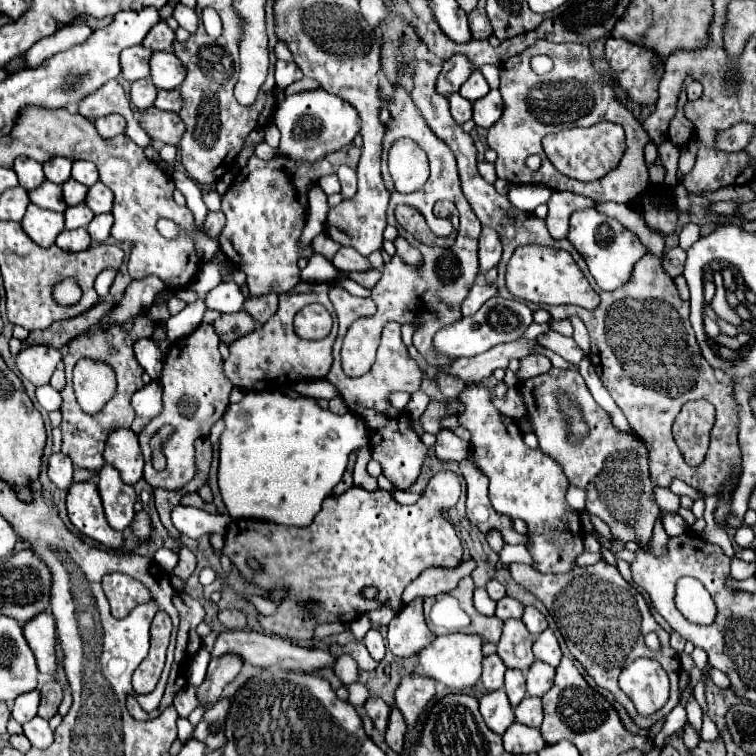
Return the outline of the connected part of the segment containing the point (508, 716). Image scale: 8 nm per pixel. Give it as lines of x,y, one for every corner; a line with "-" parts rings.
503,690
489,692
481,698
481,714
483,714
485,724
495,734
505,734
505,730
515,722
513,708
511,708
507,694

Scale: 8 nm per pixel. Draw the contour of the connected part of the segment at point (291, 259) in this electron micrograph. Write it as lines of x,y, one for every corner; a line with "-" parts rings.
251,156
249,164
235,176
235,180
231,182
229,190
221,196
221,210
227,216
227,224
219,234
219,244
221,244
221,252
239,268
247,274
247,286
251,296
265,296
265,294
283,294
289,292
291,288
295,288
295,284
301,280
299,276
299,266
297,260
301,256
309,256
311,248
299,248
297,240
301,236
301,230
305,226
307,220
307,192
313,184
317,184
317,180
325,174
333,174
335,168
327,162
315,162
315,164
307,164
307,162
295,162
291,158
285,156
275,156
273,160
265,162
259,160
257,156

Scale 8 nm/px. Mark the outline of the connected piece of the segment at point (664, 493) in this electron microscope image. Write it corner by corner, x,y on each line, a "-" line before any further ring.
655,486
655,500
661,512
677,512
679,510
679,496
673,494
669,488

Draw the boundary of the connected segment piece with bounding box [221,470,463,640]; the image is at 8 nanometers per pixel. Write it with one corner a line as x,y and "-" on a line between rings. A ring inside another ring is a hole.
449,470
437,472
429,480
429,486
423,492
423,496
411,506
395,502
393,496
385,490
367,492
361,486
351,486
345,494
337,498
329,496
323,502
323,508
315,516
313,524
307,528
287,528
281,524
261,522
261,520
231,520
231,524
227,526
225,546
221,554
225,554
249,582
265,590
277,590
277,588
289,590
287,598
277,606
277,612
273,616
259,616
259,622
265,628
265,632
291,640
311,640
317,624
323,622
351,624
367,610
375,610
379,606
399,608
403,604
401,594
405,586
411,580
415,580
425,568
433,564
443,568
457,566
463,554
463,546
455,534
455,528
441,516
441,510
455,506
457,500
459,500
459,476
-
249,558
255,558
261,564
261,570
251,570
247,564
-
367,586
377,588
377,600
367,600
361,594
361,590

